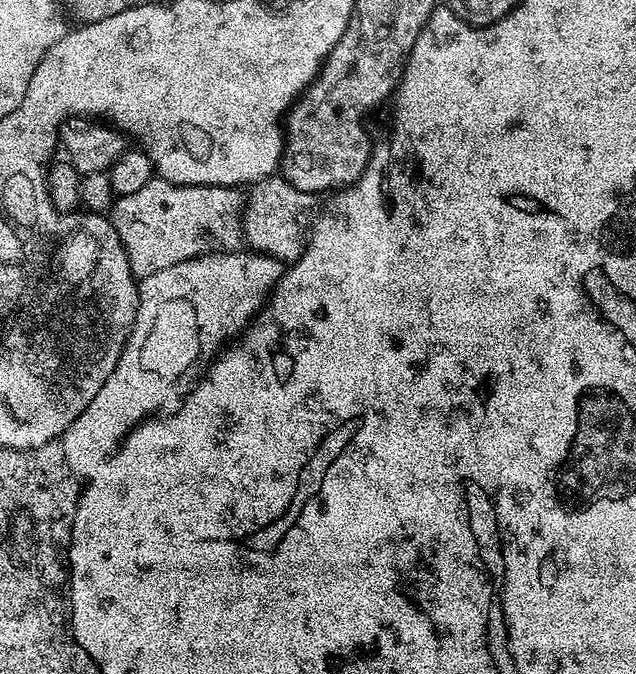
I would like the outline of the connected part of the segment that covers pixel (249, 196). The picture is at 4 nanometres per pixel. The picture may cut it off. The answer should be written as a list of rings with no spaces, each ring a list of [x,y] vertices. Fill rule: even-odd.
[[[279,174],[255,181],[247,189],[242,213],[247,247],[257,254],[273,256],[281,262],[297,260],[304,253],[304,245],[318,212],[316,200],[313,193],[290,186],[290,182],[286,182]]]

